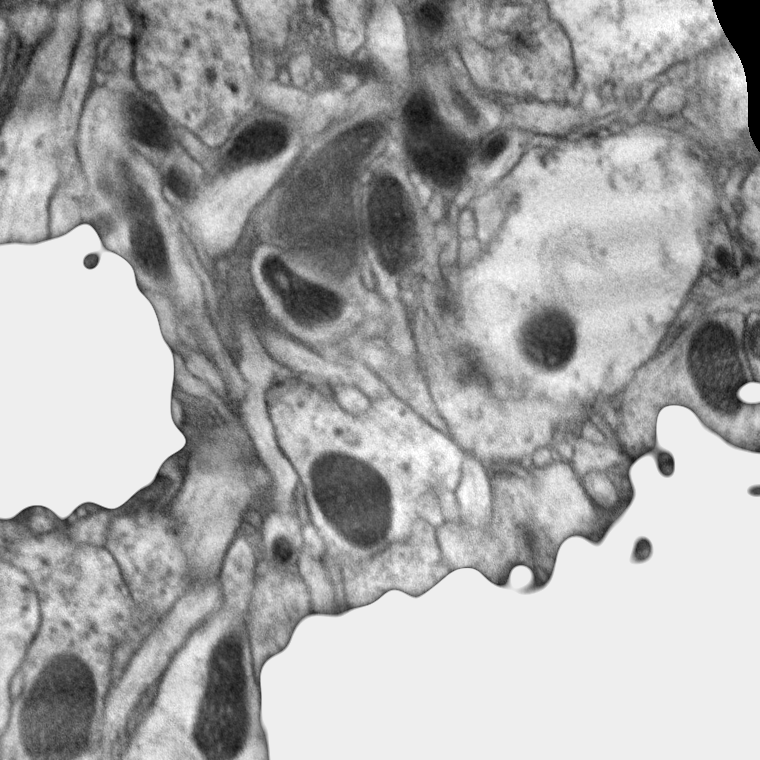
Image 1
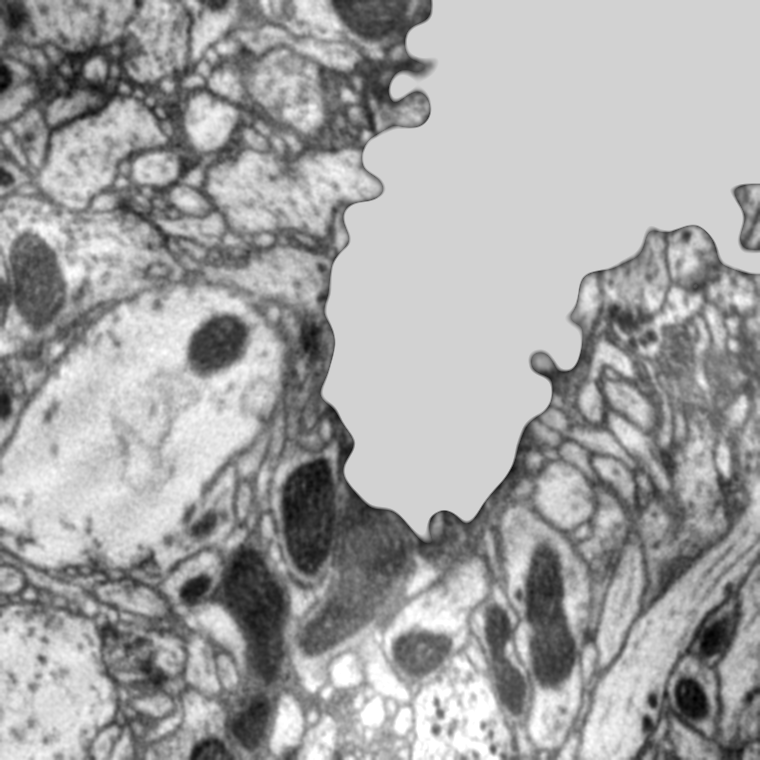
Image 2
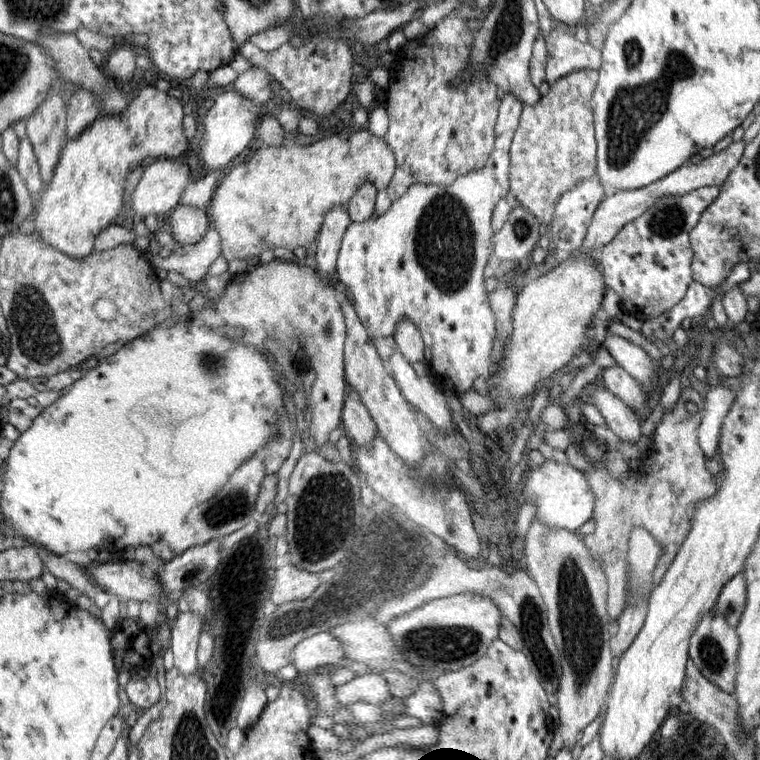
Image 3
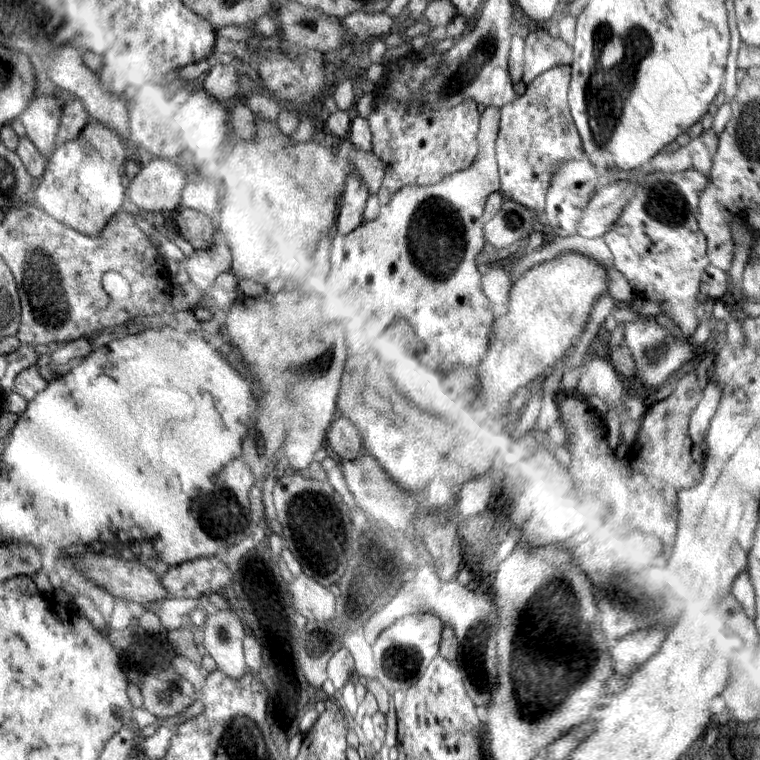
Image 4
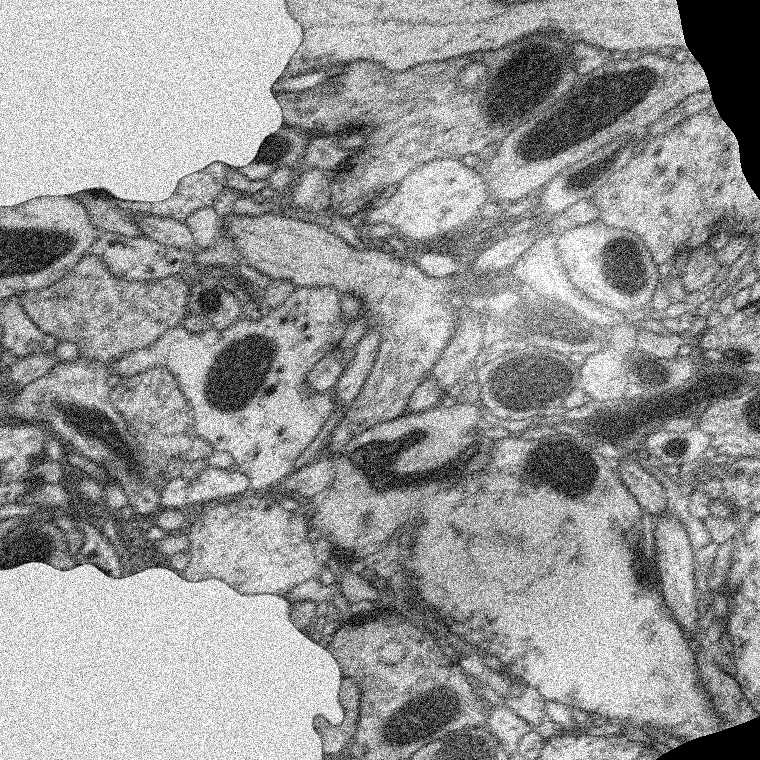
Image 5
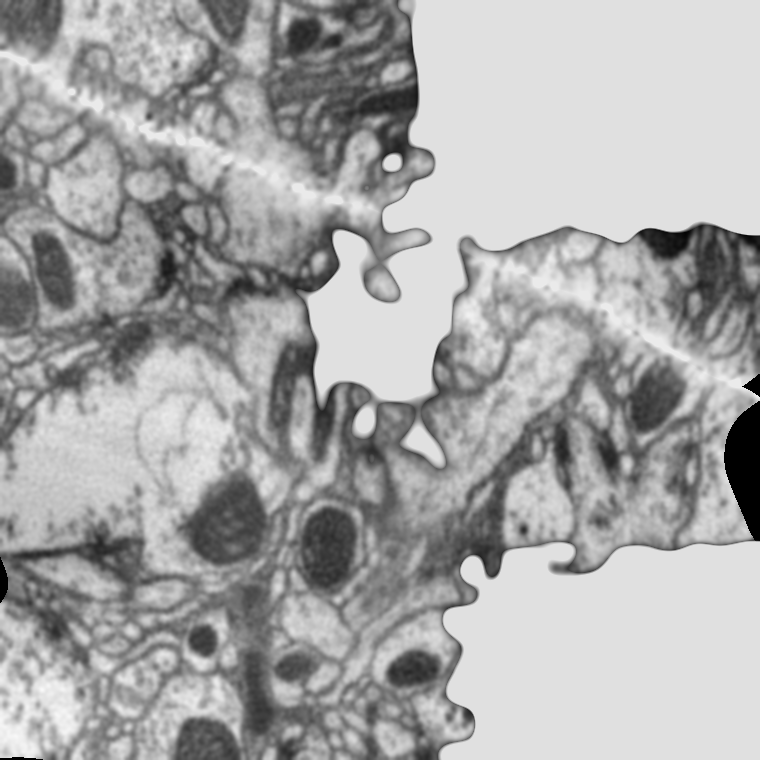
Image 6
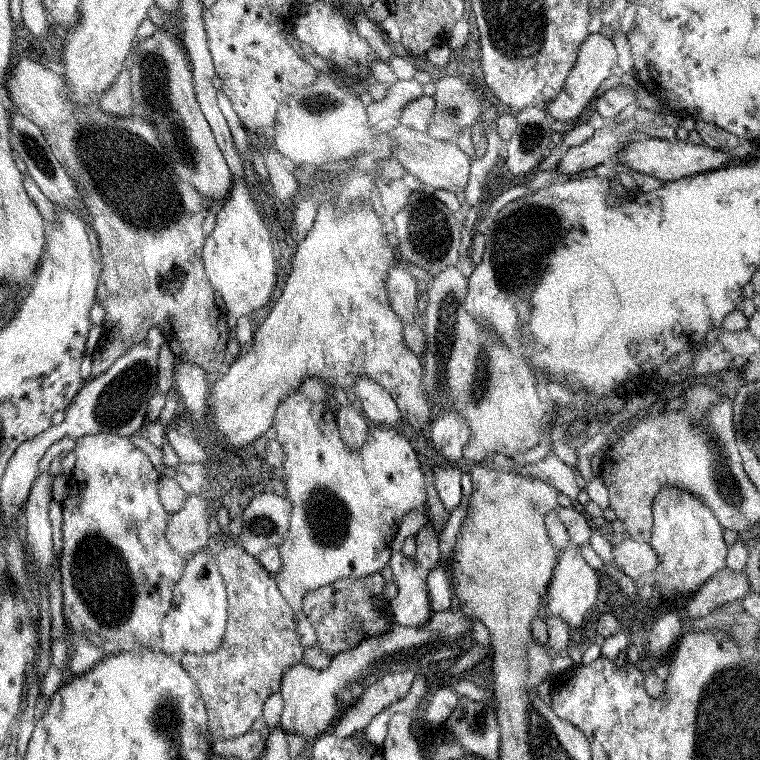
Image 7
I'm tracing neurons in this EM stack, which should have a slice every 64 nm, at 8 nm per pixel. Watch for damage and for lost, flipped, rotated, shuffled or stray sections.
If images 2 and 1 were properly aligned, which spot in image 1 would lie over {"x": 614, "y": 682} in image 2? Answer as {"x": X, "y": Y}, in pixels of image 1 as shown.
{"x": 46, "y": 174}

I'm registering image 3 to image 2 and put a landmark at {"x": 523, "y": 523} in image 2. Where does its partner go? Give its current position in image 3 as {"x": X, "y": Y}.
{"x": 546, "y": 527}

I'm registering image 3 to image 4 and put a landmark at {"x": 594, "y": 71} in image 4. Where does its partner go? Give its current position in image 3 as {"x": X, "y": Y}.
{"x": 623, "y": 83}

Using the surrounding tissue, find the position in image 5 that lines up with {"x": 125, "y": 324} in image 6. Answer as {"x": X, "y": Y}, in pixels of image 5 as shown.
{"x": 439, "y": 637}

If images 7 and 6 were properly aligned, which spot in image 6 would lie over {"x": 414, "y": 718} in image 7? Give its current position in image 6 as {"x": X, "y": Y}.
{"x": 381, "y": 39}

